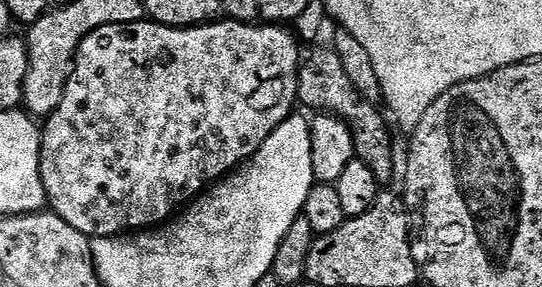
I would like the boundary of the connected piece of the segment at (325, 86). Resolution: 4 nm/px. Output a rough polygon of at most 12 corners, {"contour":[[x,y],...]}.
{"contour":[[330,45],[302,50],[295,80],[307,107],[353,133],[355,155],[385,183],[393,149],[384,117]]}

